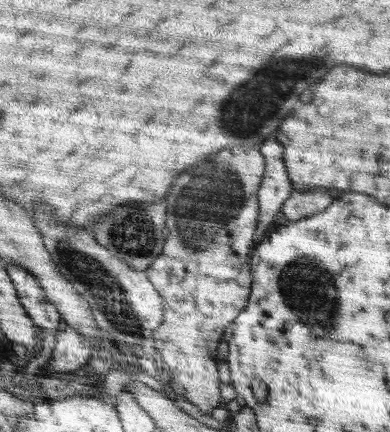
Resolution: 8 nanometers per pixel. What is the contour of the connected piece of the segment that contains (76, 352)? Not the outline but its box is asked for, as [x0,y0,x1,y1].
[44,326,97,375]

